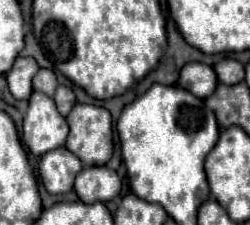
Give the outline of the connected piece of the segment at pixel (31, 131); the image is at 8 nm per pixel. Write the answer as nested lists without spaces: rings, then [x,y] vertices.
[[[34,91],[30,97],[28,111],[24,115],[24,129],[22,129],[22,139],[30,149],[30,153],[40,157],[46,151],[64,147],[66,137],[68,137],[68,125],[66,119],[58,115],[54,101],[48,95]]]

